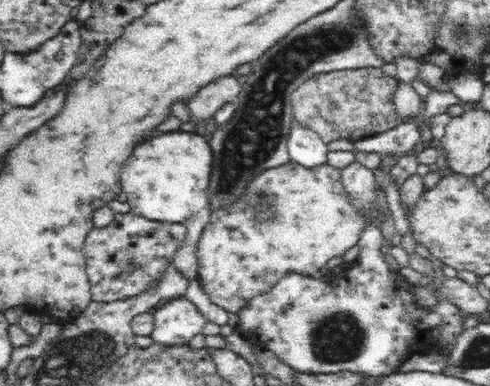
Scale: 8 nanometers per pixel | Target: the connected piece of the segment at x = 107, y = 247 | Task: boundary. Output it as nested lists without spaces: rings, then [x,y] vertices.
[[[134,212],[115,214],[111,224],[105,228],[94,228],[83,244],[83,251],[86,255],[86,272],[90,283],[91,300],[99,303],[111,303],[115,300],[122,300],[125,297],[136,296],[155,287],[165,265],[172,262],[180,241],[170,235],[169,230],[162,228],[158,222],[148,220],[146,217]]]

